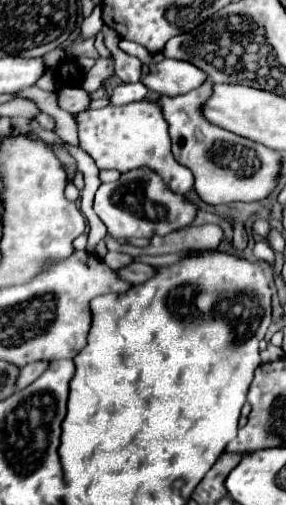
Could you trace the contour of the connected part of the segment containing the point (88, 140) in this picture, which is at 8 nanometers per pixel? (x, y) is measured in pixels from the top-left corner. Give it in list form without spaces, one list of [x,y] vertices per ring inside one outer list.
[[[143,99],[121,107],[109,105],[105,109],[89,109],[85,113],[77,113],[73,119],[79,127],[81,149],[95,161],[99,169],[117,169],[119,173],[127,173],[147,167],[149,171],[157,173],[177,195],[185,197],[193,189],[193,173],[189,173],[189,169],[173,159],[167,131],[169,125],[159,103],[147,103]]]

